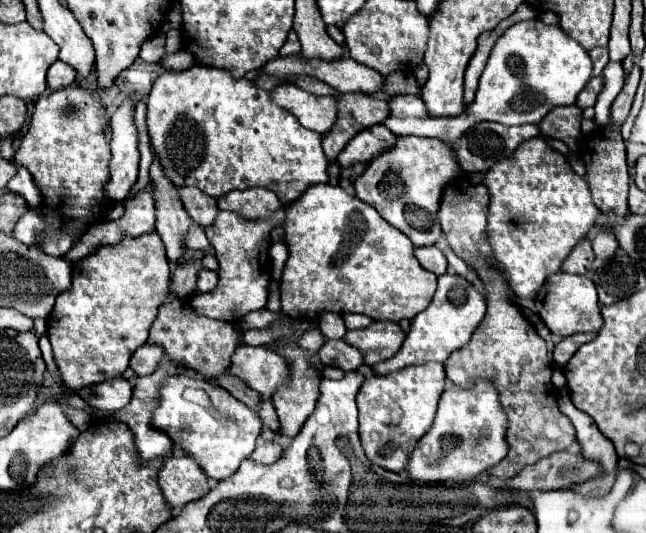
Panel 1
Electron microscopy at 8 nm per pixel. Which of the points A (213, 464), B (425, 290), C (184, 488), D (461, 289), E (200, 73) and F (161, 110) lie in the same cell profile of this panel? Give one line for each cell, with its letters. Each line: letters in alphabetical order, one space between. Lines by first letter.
A
B
C
D
E F

